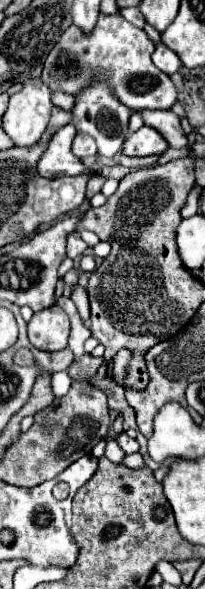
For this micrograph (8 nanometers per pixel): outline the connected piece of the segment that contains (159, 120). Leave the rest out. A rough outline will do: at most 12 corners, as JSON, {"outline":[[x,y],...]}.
{"outline":[[171,109],[139,111],[171,147],[183,149],[187,135]]}

